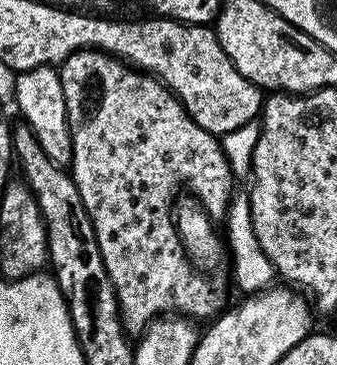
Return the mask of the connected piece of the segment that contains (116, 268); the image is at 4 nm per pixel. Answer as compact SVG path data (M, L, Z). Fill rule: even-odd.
M77 50L72 56L68 56L60 64L62 83L64 84L64 104L68 108L68 124L70 125L70 135L72 136L72 177L76 188L80 192L80 200L84 200L84 208L92 220L92 228L96 232L96 240L100 244L100 256L104 256L104 268L108 268L108 276L112 280L112 288L118 297L118 312L122 319L122 327L127 334L138 336L145 331L146 327L155 320L166 316L189 316L191 319L206 318L213 319L223 313L222 290L214 286L214 282L201 269L195 268L190 258L186 254L186 249L182 246L182 241L178 235L175 215L172 207L179 197L181 186L187 186L189 193L197 198L206 213L215 220L225 219L231 205L230 193L234 190L236 179L230 170L230 161L226 159L226 154L222 150L221 141L215 135L210 134L192 116L188 114L182 106L182 102L173 92L152 74L147 74L125 62L120 58L113 58L103 50Z

